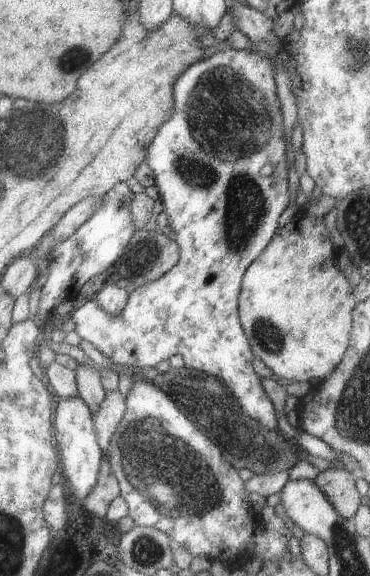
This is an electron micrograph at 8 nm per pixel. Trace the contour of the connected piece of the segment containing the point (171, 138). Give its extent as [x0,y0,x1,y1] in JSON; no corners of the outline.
[70,49,290,432]

